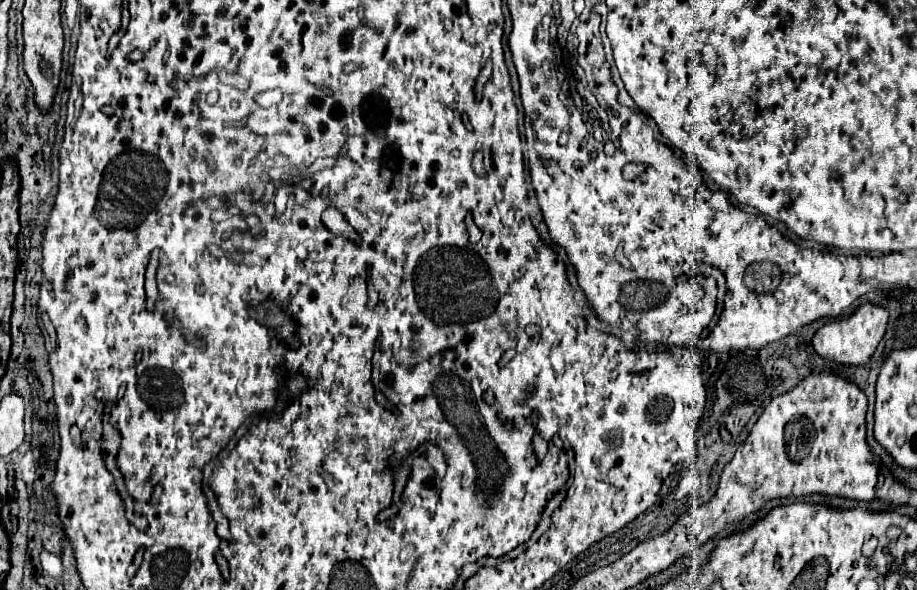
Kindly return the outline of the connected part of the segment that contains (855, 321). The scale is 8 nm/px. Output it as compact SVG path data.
M870 302L862 304L852 316L834 320L834 322L822 326L820 330L816 330L816 334L812 338L814 350L818 356L828 358L838 364L866 364L886 332L886 322L888 322L888 312L884 308L870 304Z

